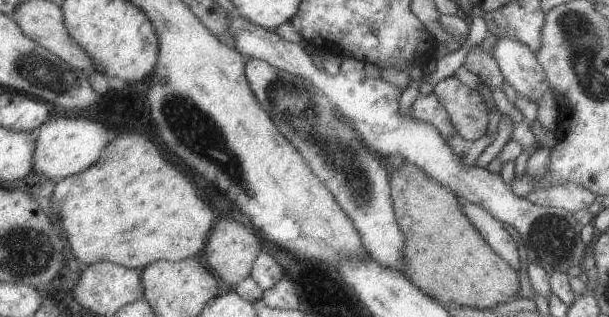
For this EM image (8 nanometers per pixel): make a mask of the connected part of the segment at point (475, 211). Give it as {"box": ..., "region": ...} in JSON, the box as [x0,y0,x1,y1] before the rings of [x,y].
{"box":[458,199,520,273],"region":[[[458,199],[462,203],[462,211],[468,217],[468,221],[478,229],[478,233],[484,237],[484,241],[492,247],[492,251],[502,257],[516,273],[520,271],[520,259],[516,253],[516,243],[512,241],[512,237],[502,229],[502,221],[494,219],[494,215],[490,215],[488,211],[484,211],[482,207],[474,205],[474,203],[466,203],[464,199]]]}

